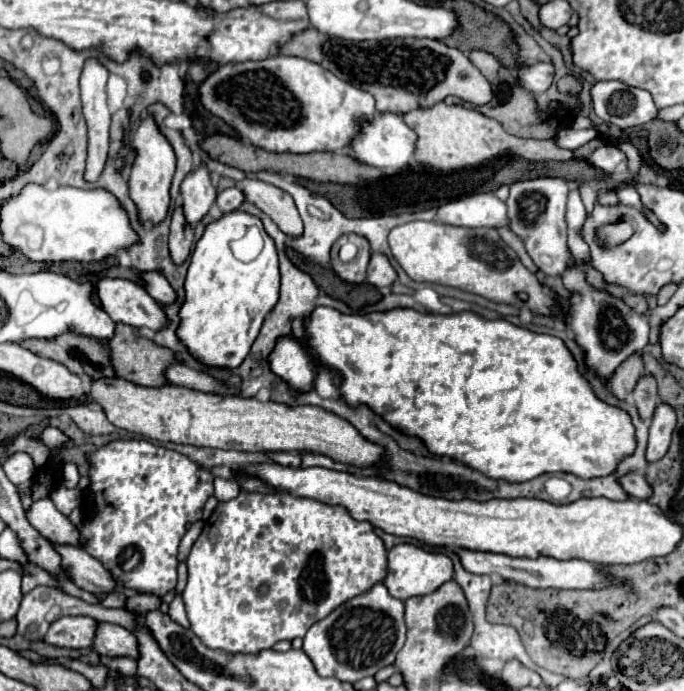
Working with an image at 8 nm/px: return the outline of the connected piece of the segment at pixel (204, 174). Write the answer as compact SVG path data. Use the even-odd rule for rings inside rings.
M204 165L198 171L192 171L180 185L182 193L182 211L190 225L196 225L216 201L218 191L210 183L210 173Z

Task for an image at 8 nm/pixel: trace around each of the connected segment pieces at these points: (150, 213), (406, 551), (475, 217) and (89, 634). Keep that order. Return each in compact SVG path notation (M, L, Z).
M152 117L140 123L136 135L132 135L132 145L136 149L136 159L132 163L132 171L128 179L130 199L136 203L138 217L142 219L142 223L146 221L160 223L162 219L166 219L168 209L170 209L170 183L172 183L174 167L176 167L174 151L170 143L164 139L164 135L158 131Z
M412 543L394 545L388 551L388 575L384 579L384 585L390 591L390 595L394 595L400 601L406 601L416 595L434 593L438 587L448 583L452 577L454 577L454 567L452 567L452 561L444 553L432 553Z
M474 193L448 201L438 207L438 221L462 227L500 227L506 225L506 203L492 193Z
M88 615L62 617L50 625L44 641L66 649L90 649L94 645L96 631L98 621L90 619Z

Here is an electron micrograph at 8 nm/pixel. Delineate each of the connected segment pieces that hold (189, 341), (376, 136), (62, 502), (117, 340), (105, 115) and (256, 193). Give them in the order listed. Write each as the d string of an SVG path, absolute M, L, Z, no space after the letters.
M232 211L218 221L210 223L196 243L190 257L190 267L184 283L184 303L180 307L180 325L176 335L188 353L206 367L236 369L244 361L254 343L264 317L278 301L278 255L274 241L264 235L262 253L250 261L238 261L230 249L230 241L240 239L246 231L262 223L242 211Z
M390 111L378 113L374 115L374 119L360 119L360 129L354 135L354 139L350 141L350 155L360 161L366 163L370 167L378 167L378 169L386 169L388 175L398 173L404 167L410 167L410 161L414 157L414 141L416 135L414 131L402 121L400 115L394 115Z
M56 487L52 493L50 493L50 499L54 501L56 509L64 515L70 515L70 511L80 503L82 499L82 493L78 489L66 489L66 487Z
M116 323L116 327L118 327L118 331L114 331L114 339L106 341L106 345L110 347L110 361L112 361L116 375L132 381L136 385L144 385L144 387L158 387L158 385L166 383L164 369L174 361L172 351L166 347L154 345L150 339L142 337L136 327L130 327L124 323Z
M90 57L84 63L82 75L80 75L80 91L82 91L82 109L84 109L84 117L86 117L86 125L88 125L88 157L86 157L86 171L84 171L84 179L88 183L98 181L98 177L102 175L104 167L106 167L106 159L108 159L108 151L110 151L110 123L112 123L112 113L108 109L108 97L106 97L106 81L108 81L108 71L106 67L100 63L100 59Z
M244 179L242 189L246 195L246 201L254 203L258 209L262 209L270 219L280 227L280 231L292 239L302 235L302 219L298 215L298 209L294 205L294 199L286 195L286 191L268 185L258 179Z

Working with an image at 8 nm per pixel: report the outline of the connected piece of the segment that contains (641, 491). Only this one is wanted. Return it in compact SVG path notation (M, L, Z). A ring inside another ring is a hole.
M630 471L630 473L626 473L626 475L622 475L620 479L618 479L618 483L620 483L620 487L628 493L628 495L632 495L632 497L636 497L636 499L646 499L646 497L650 497L650 485L646 483L646 479L644 479L644 475L642 473L638 473L638 471Z

